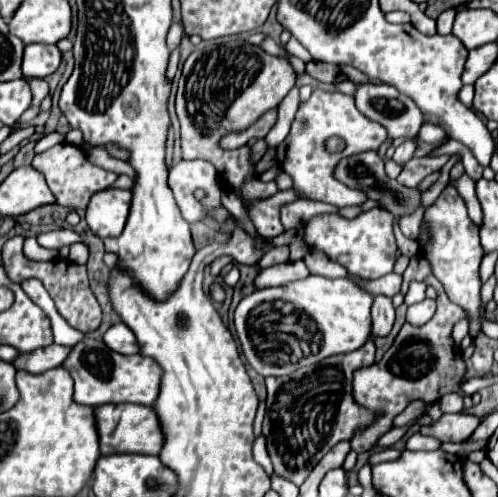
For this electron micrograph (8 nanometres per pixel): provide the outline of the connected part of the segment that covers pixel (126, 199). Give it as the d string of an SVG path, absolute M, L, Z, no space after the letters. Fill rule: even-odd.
M104 189L90 197L86 207L86 221L90 231L104 237L116 237L124 229L130 209L130 191Z

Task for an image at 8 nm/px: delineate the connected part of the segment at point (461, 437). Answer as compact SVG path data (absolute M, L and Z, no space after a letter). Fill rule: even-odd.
M444 413L438 421L432 421L430 425L422 425L420 433L422 435L432 435L440 441L452 441L452 443L462 443L466 441L476 427L480 425L480 417L468 415L468 413Z

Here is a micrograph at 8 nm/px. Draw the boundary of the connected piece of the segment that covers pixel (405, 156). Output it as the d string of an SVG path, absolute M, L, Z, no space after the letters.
M405 141L395 149L393 159L398 161L401 167L404 167L404 165L413 157L415 149L416 146L412 141Z

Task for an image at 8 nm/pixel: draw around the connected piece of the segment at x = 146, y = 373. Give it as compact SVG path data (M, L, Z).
M86 337L80 345L72 347L68 361L64 365L74 379L74 399L84 405L106 405L106 403L140 403L154 405L160 395L162 385L162 367L156 365L152 357L144 355L120 355L104 345L104 341L96 341Z

